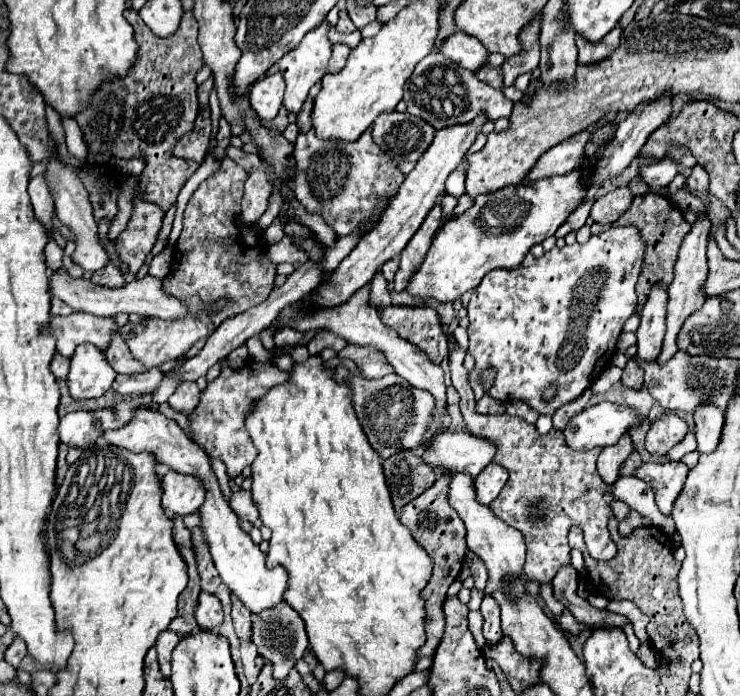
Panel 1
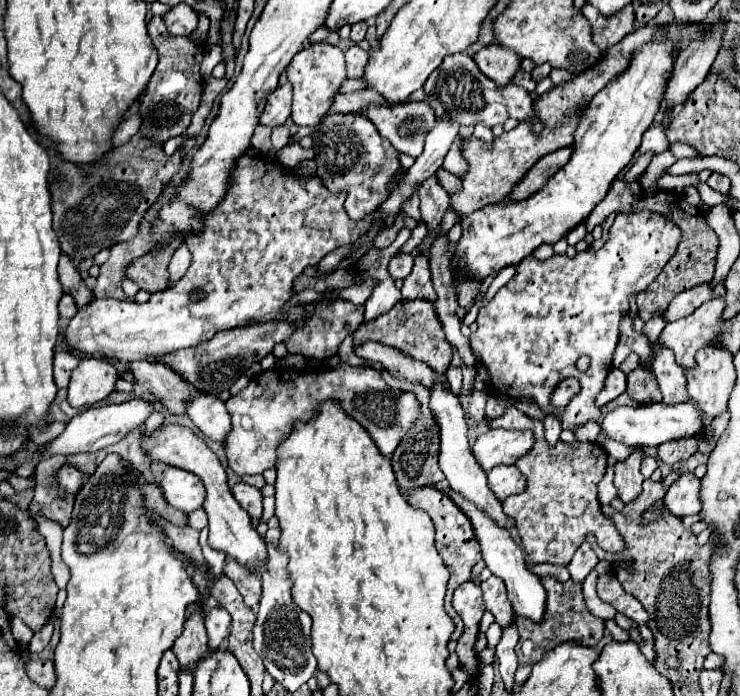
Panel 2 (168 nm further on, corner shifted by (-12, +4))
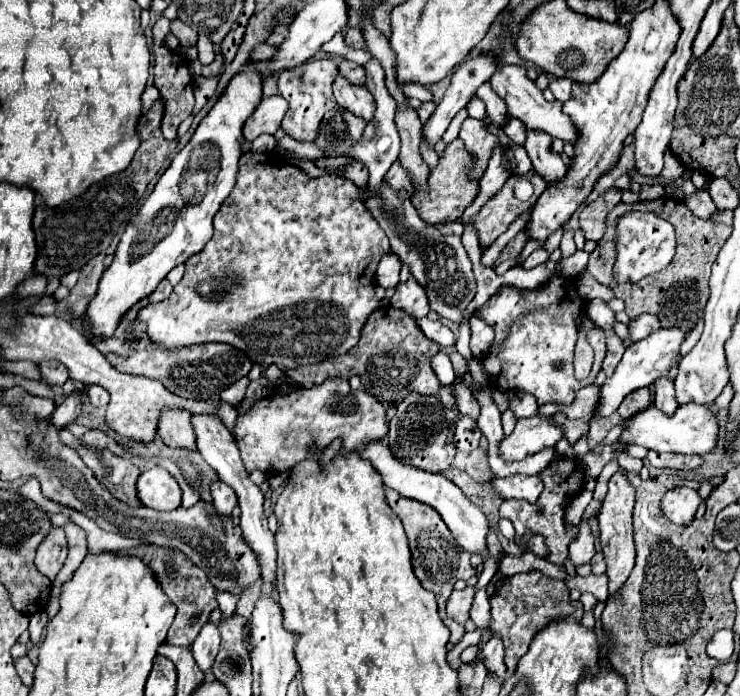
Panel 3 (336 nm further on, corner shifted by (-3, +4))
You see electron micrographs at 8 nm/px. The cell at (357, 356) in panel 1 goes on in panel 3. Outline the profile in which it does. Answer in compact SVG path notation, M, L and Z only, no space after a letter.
M411 394L397 406L397 412L389 426L387 444L391 446L391 452L397 456L397 460L401 460L403 464L417 466L427 472L445 472L457 452L453 444L457 420L459 412L443 406L437 396Z

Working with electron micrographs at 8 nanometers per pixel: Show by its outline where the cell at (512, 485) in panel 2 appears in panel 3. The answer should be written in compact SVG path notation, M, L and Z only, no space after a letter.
M525 474L495 478L491 486L503 500L521 498L527 502L535 502L543 492L543 480L539 480L537 476L525 476Z

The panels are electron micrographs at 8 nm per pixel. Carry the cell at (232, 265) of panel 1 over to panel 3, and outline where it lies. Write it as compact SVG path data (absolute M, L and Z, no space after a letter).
M247 152L239 160L239 172L237 172L237 182L231 190L231 194L225 198L223 206L215 214L215 234L203 248L203 252L191 256L187 260L187 270L183 280L173 288L173 294L169 300L159 302L159 304L149 304L147 308L139 310L139 320L147 324L147 334L155 344L167 346L167 348L179 348L179 346L193 346L193 344L205 344L205 342L223 342L229 346L235 346L237 350L245 352L253 364L259 364L263 372L275 364L279 366L281 372L287 372L297 366L305 364L319 364L327 358L341 356L349 352L361 336L361 330L367 322L367 318L381 308L383 300L375 296L375 270L379 266L379 260L389 254L389 240L381 226L373 220L373 216L367 212L363 204L363 196L359 188L341 176L321 176L321 178L307 178L303 172L291 164L287 164L285 156L275 154L275 152Z

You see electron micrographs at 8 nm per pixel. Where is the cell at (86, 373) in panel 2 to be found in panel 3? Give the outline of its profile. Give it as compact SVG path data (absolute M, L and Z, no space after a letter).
M71 394L69 398L65 398L65 402L61 406L57 406L57 410L51 414L51 424L57 430L67 428L79 414L81 414L81 402L79 402L81 394Z

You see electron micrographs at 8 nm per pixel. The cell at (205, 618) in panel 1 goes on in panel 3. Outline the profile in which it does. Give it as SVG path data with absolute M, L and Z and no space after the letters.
M207 622L207 624L203 626L201 634L197 636L197 640L195 640L193 646L191 646L193 658L195 658L197 666L199 666L203 672L207 672L207 670L213 666L215 656L217 656L217 652L219 652L219 642L221 642L221 638L219 638L219 628L217 628L215 624Z

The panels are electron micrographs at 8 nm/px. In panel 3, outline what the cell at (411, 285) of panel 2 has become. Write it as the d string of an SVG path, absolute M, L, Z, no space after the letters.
M409 278L405 284L397 284L395 296L391 298L391 308L399 308L413 318L423 318L429 314L429 302L425 296L425 290L415 282L415 278Z

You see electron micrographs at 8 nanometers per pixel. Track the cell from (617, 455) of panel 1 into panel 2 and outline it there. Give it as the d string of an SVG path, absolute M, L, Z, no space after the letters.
M636 448L626 460L614 464L614 486L620 492L620 500L626 504L634 500L642 492L644 476L640 474L640 464L644 458L644 450Z

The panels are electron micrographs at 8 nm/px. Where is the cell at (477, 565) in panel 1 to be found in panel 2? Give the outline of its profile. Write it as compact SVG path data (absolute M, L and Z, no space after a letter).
M490 576L486 582L480 584L482 592L484 592L484 604L486 604L486 610L490 610L496 618L496 622L506 628L512 620L514 620L514 614L512 614L512 608L510 608L510 602L506 598L506 590L504 590L504 582L496 576Z

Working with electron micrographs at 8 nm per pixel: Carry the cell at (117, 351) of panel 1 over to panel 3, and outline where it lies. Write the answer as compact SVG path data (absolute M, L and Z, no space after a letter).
M169 410L161 412L159 420L159 436L171 448L187 448L197 450L195 446L195 430L191 426L191 414L185 410Z

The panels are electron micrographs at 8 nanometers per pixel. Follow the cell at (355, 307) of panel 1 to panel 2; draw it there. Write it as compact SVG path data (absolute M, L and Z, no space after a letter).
M438 382L430 390L430 410L432 410L432 416L436 418L438 428L440 428L440 470L444 472L444 476L448 480L448 488L452 492L460 494L462 498L466 498L468 502L476 504L478 510L484 510L498 526L512 528L514 526L514 518L504 514L502 502L488 488L486 472L482 470L482 466L476 462L476 458L470 452L470 444L468 444L468 436L466 436L468 434L466 414L462 410L462 404L460 404L458 396L446 384Z

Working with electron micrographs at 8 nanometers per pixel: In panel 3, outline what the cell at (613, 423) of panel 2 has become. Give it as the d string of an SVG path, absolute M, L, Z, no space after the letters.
M685 404L679 406L675 416L667 418L661 410L655 406L645 408L637 416L629 418L625 422L625 430L621 434L621 442L627 444L639 444L655 452L671 452L671 454L699 454L705 456L715 450L719 438L719 420L713 414L711 408L699 406L699 404Z

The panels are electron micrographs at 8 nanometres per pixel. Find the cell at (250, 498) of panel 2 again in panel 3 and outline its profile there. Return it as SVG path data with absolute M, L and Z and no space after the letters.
M221 480L211 482L211 496L213 496L213 506L221 512L221 514L231 514L231 510L237 506L237 496L235 492Z

